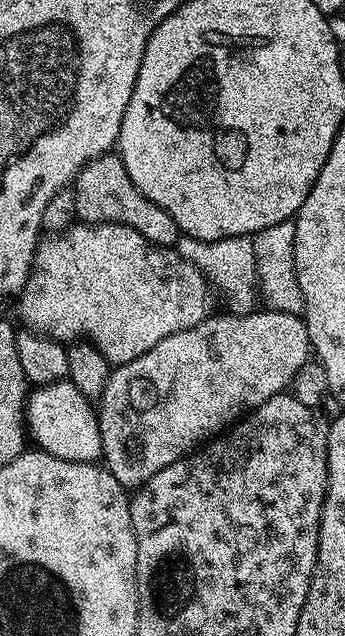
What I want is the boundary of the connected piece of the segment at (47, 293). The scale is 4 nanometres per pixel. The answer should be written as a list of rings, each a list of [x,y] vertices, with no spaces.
[[[76,222],[70,228],[65,229],[64,232],[48,235],[46,238],[40,239],[39,243],[36,244],[35,257],[31,263],[31,273],[27,275],[25,286],[17,297],[17,305],[19,304],[19,316],[27,323],[24,325],[30,331],[40,332],[41,335],[60,342],[84,340],[93,343],[97,346],[97,350],[101,350],[101,354],[111,365],[118,366],[133,362],[133,358],[141,358],[141,354],[145,354],[145,350],[153,350],[153,346],[157,346],[157,342],[161,342],[161,338],[169,338],[169,334],[189,330],[201,323],[202,320],[207,319],[213,312],[211,296],[213,297],[211,285],[185,257],[179,255],[178,251],[171,248],[162,248],[160,244],[149,242],[141,234],[137,234],[137,230],[133,230],[124,224],[94,225]]]

